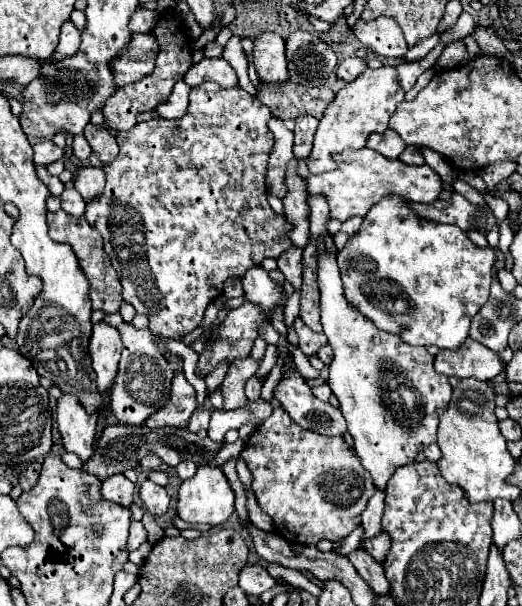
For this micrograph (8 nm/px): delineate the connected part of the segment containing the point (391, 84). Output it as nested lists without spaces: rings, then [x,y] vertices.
[[[382,66],[378,70],[366,68],[354,82],[346,84],[328,104],[324,118],[318,124],[312,152],[306,158],[306,166],[310,168],[310,172],[322,174],[326,170],[334,170],[336,168],[336,162],[332,160],[334,154],[340,154],[348,148],[364,148],[366,138],[372,132],[384,132],[388,128],[388,120],[402,100],[404,90],[398,84],[398,76],[392,66]]]

